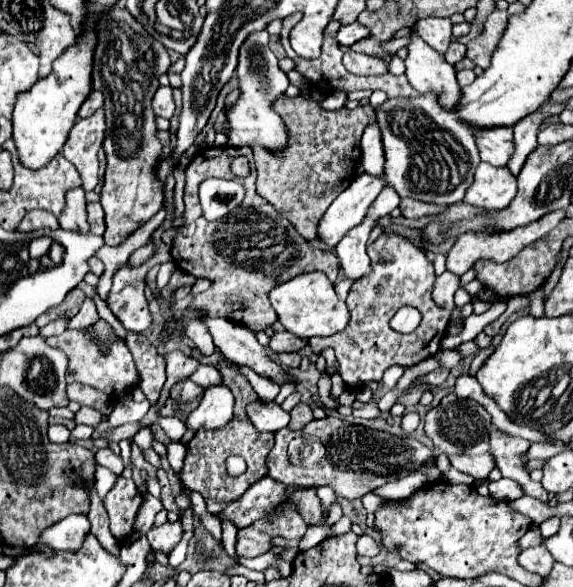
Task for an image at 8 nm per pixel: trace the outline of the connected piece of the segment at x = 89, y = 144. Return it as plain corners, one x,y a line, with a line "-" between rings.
101,107
91,117
79,119
63,145
63,155
77,167
85,191
93,191
95,185
99,183
97,151
101,149
103,139
105,139
105,107

